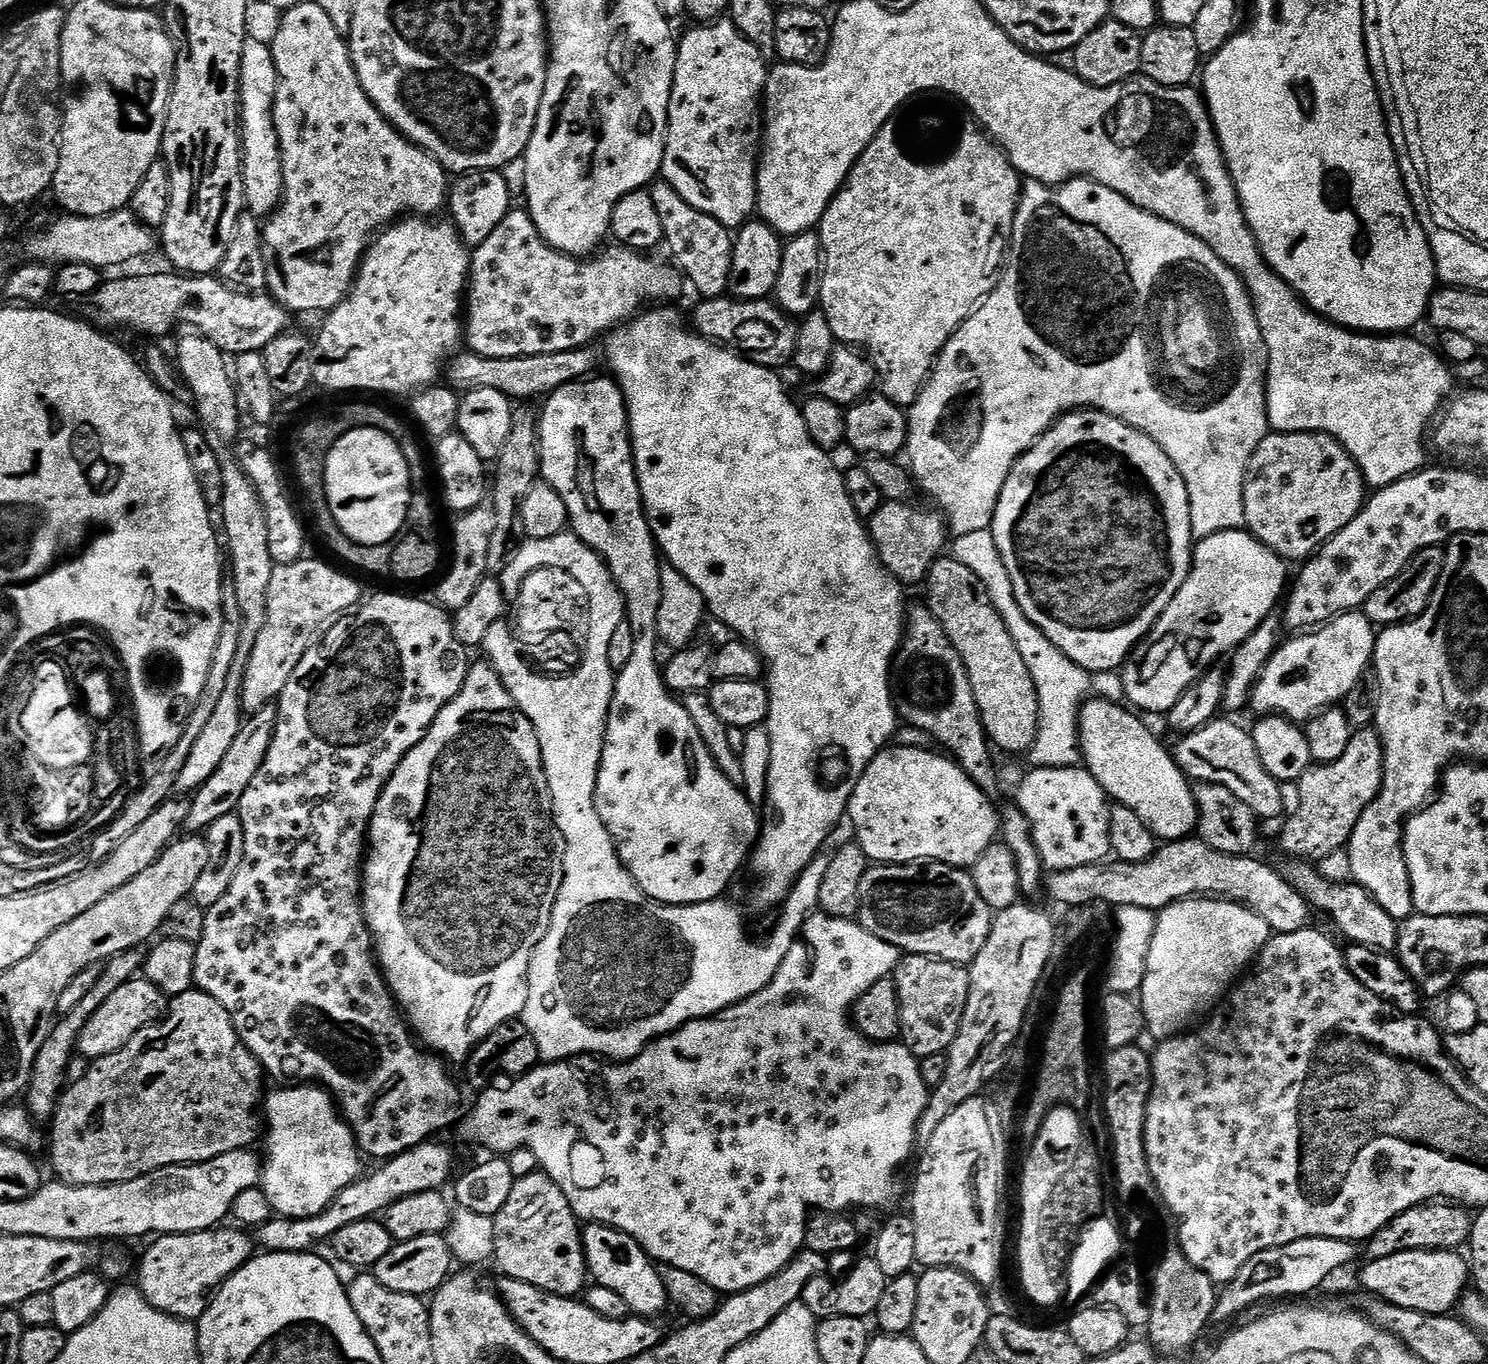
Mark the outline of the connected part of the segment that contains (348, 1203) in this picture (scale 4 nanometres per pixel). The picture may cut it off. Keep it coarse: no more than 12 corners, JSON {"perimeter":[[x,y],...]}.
{"perimeter":[[425,1142],[361,1175],[314,1218],[276,1216],[264,1252],[312,1252],[342,1226],[443,1189],[456,1156]]}

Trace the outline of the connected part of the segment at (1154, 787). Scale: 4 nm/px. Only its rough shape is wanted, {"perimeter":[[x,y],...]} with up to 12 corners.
{"perimeter":[[1121,704],[1080,709],[1083,763],[1157,841],[1191,837],[1193,785]]}

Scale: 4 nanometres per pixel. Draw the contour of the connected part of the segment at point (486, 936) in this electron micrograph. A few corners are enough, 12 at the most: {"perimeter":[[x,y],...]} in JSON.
{"perimeter":[[491,664],[368,825],[411,1031],[467,1061],[528,997],[564,839]]}

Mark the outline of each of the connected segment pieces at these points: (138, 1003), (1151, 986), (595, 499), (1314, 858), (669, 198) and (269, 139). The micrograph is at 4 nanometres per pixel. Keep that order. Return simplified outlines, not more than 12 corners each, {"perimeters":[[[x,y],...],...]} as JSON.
{"perimeters":[[[146,978],[118,986],[80,1035],[91,1062],[122,1050],[169,1003]],[[1245,904],[1161,908],[1138,993],[1147,1035],[1207,1017],[1268,945]],[[615,379],[540,474],[624,595],[596,809],[659,904],[721,899],[761,817],[664,685],[662,556]],[[1353,731],[1338,762],[1301,774],[1281,850],[1341,851],[1380,793],[1384,747]],[[650,188],[664,244],[697,297],[728,292],[733,233],[674,190]],[[245,40],[240,146],[247,211],[284,198],[271,44]]]}

